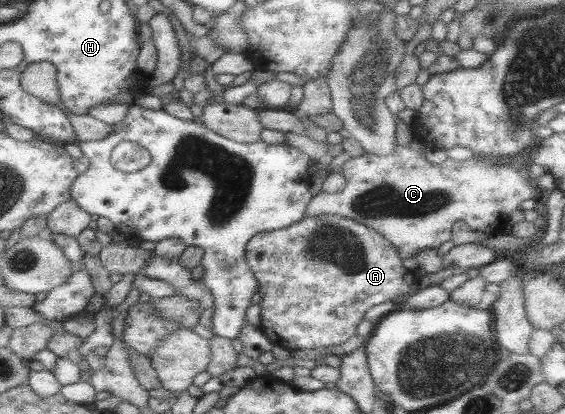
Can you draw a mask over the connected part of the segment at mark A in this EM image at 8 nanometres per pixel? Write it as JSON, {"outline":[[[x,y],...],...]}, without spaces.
{"outline":[[[318,216],[303,218],[292,226],[253,235],[244,254],[246,265],[258,282],[260,295],[258,329],[270,343],[292,352],[296,349],[316,349],[322,353],[355,335],[355,328],[364,312],[372,306],[408,296],[416,277],[402,266],[396,248],[372,229],[344,217]]]}

